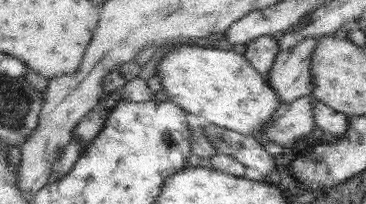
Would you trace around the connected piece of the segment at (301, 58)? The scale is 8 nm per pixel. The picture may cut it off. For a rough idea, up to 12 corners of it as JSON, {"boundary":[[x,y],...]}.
{"boundary":[[320,37],[275,54],[264,76],[290,103],[311,92],[310,58]]}

